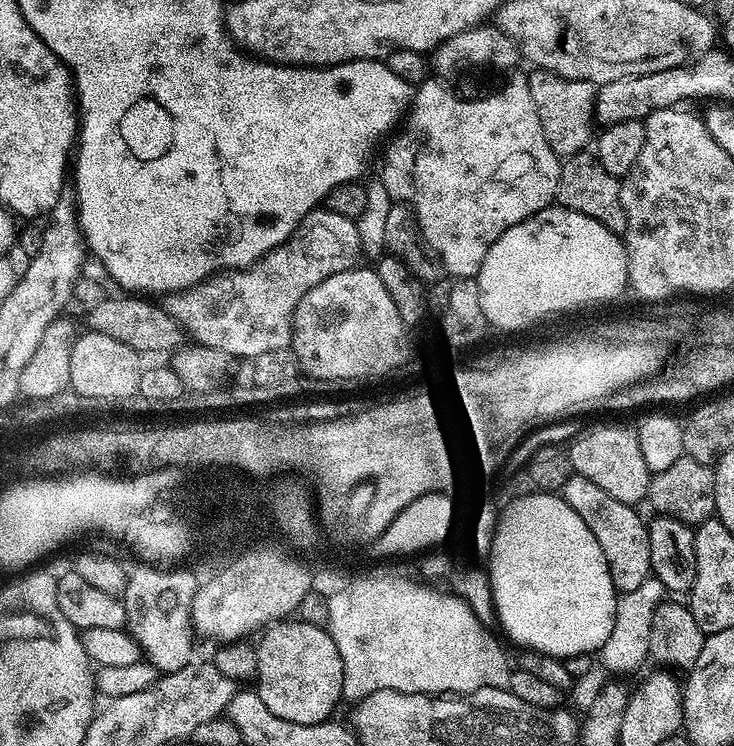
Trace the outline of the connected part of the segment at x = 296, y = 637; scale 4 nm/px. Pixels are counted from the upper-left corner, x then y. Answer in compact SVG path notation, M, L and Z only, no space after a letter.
M285 618L263 629L262 636L268 639L268 648L262 642L256 644L260 661L254 681L266 710L286 718L286 722L321 724L333 715L336 703L341 703L344 694L344 671L342 654L334 646L334 638L327 627L307 624L297 618Z

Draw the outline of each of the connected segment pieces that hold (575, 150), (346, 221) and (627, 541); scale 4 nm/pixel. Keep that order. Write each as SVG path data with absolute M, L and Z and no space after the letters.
M545 68L529 71L527 77L530 86L530 98L534 101L534 110L538 110L538 122L542 122L542 134L546 134L546 142L550 142L550 148L554 150L554 154L561 158L567 158L585 151L594 136L592 128L594 129L597 85L578 78L562 78Z
M321 206L306 214L287 242L267 252L251 267L229 270L211 282L169 295L162 306L187 333L196 335L197 345L245 358L287 348L292 343L292 319L298 302L318 282L326 282L326 278L361 263L360 232L356 227L357 221Z
M572 475L564 483L562 495L565 502L586 522L586 526L590 526L590 534L598 538L598 546L602 546L602 554L606 554L617 593L623 594L642 586L642 582L652 576L650 538L645 517L640 517L633 505L618 502L618 498L610 498L602 486L596 486L585 476Z

